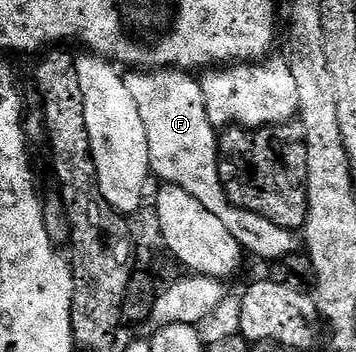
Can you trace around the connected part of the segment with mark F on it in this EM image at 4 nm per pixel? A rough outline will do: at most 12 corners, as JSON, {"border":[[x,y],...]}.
{"border":[[133,70],[150,173],[211,210],[248,255],[284,261],[290,229],[229,201],[200,79]]}

